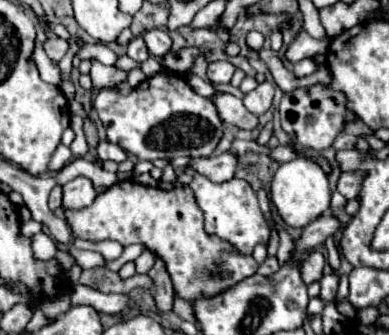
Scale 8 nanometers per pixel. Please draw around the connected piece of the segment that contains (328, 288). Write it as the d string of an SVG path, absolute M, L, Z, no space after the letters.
M337 273L323 275L323 279L319 281L319 285L321 285L321 295L319 295L319 297L321 297L325 303L333 301L335 295L337 295L337 285L339 285L339 277L337 277Z

